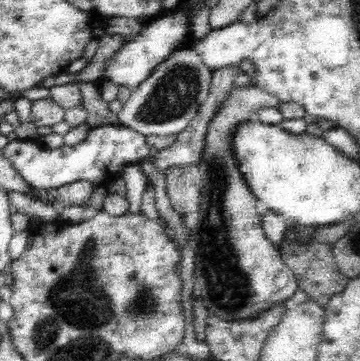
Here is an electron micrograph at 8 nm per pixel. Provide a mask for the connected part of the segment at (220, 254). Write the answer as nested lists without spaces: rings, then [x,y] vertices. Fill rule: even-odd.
[[[255,83],[248,87],[231,88],[207,124],[202,159],[194,167],[201,188],[201,207],[197,213],[199,222],[191,229],[192,237],[189,241],[195,253],[197,281],[194,289],[207,306],[209,314],[230,322],[256,318],[261,312],[268,310],[268,307],[287,301],[299,289],[295,273],[284,263],[281,252],[277,251],[263,231],[263,209],[255,194],[245,185],[245,178],[241,177],[241,170],[238,169],[237,160],[230,149],[230,136],[239,123],[247,119],[255,120],[259,109],[276,108],[281,102],[275,95],[258,88]]]

